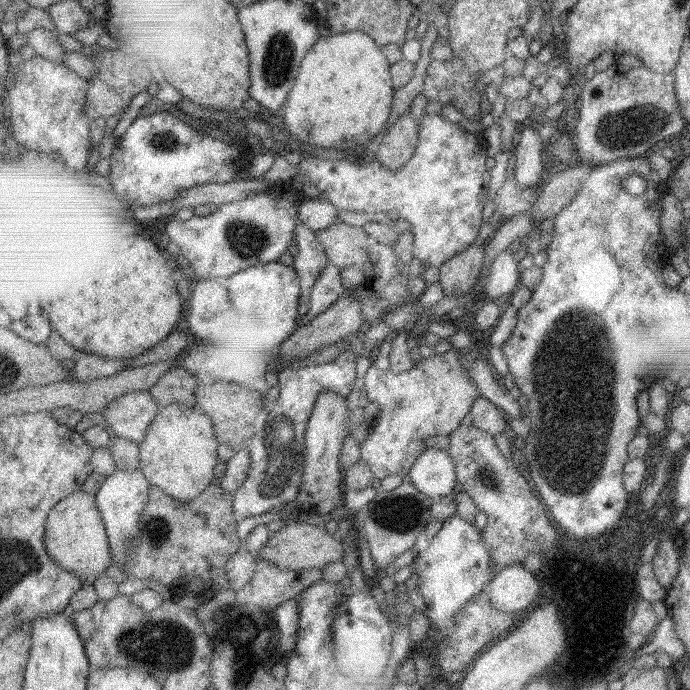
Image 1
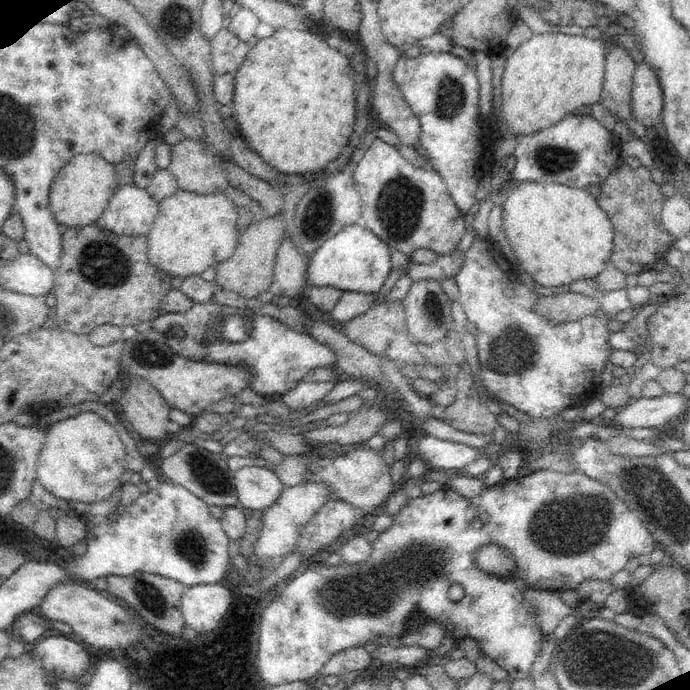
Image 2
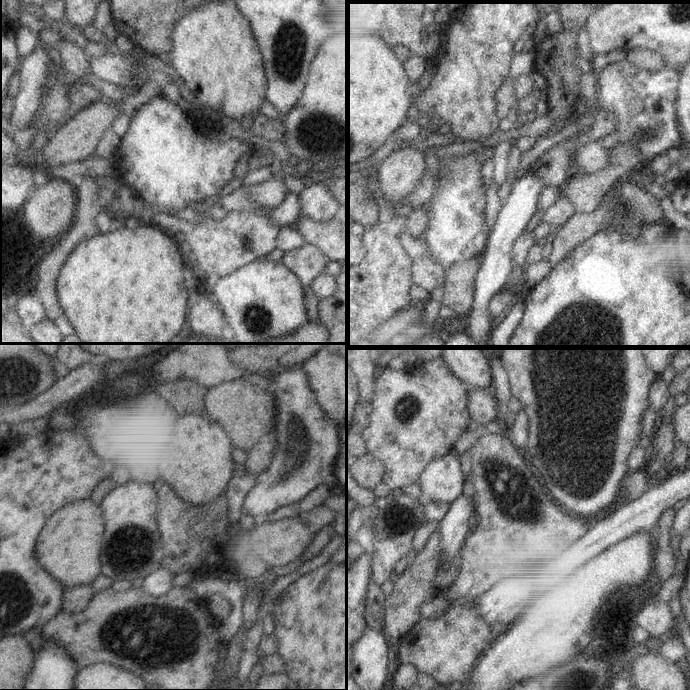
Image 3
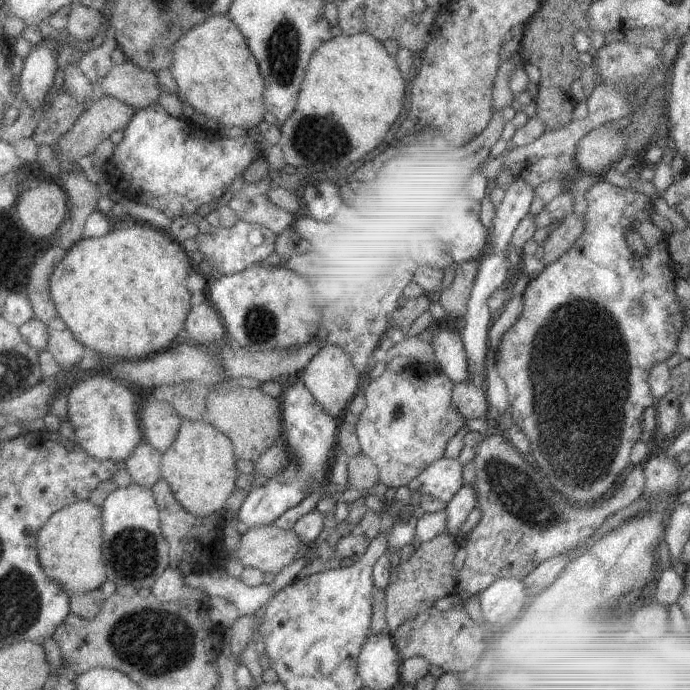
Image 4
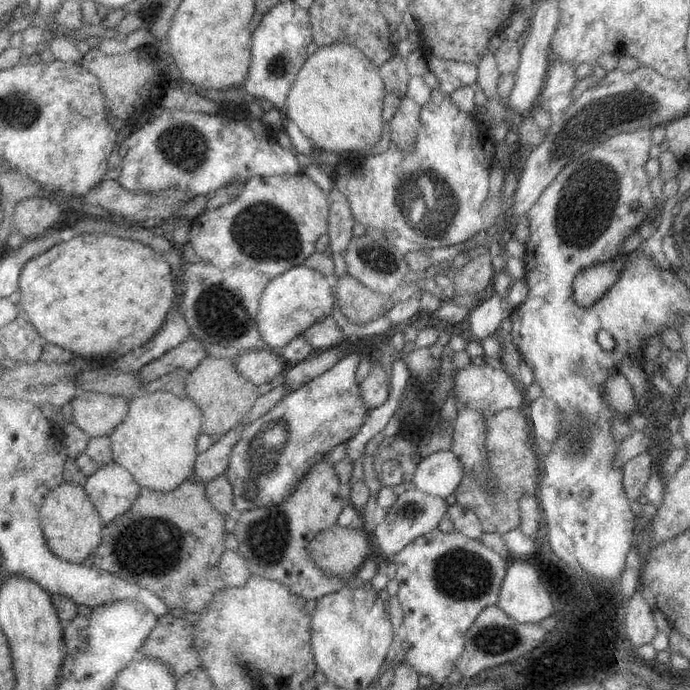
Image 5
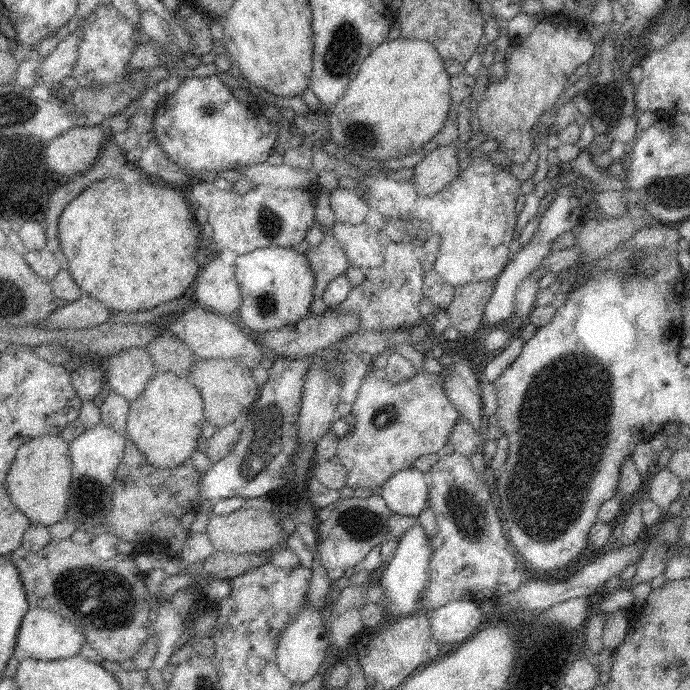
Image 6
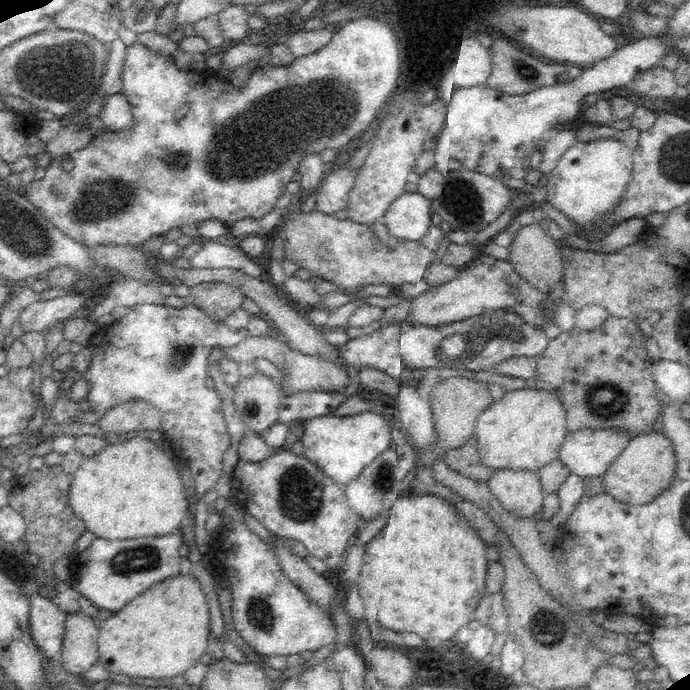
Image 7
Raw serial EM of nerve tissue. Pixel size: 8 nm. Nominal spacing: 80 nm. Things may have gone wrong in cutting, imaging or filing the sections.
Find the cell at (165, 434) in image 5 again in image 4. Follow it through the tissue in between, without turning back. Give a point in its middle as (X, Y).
(201, 467)

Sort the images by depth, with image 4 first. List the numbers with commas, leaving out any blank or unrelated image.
4, 3, 6, 1, 7, 2, 5

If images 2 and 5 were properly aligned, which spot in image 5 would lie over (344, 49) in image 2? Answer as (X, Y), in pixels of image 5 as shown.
(69, 233)

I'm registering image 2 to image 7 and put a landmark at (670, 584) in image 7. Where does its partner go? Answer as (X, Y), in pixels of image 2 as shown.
(49, 66)

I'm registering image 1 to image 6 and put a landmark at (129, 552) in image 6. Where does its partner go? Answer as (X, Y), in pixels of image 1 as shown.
(178, 593)

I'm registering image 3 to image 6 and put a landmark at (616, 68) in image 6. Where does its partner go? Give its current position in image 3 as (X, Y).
(558, 27)

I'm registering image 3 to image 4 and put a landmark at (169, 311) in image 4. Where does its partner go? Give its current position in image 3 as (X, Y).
(173, 311)

